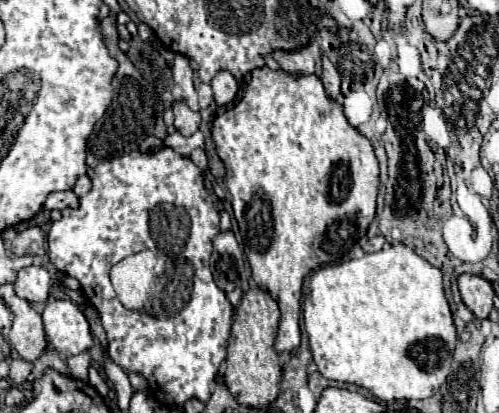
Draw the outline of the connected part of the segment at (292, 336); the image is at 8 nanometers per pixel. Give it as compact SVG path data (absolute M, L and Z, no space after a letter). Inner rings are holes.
M261 67L255 69L251 73L251 81L245 89L245 95L241 97L239 103L235 103L231 109L223 111L217 115L217 119L213 121L213 129L211 129L213 141L217 145L217 155L221 157L227 175L225 175L225 185L229 189L229 193L233 195L233 213L235 219L239 223L239 231L241 237L245 237L245 255L247 261L251 265L251 273L253 273L253 281L257 283L259 289L265 289L279 305L281 309L281 321L279 321L279 333L275 339L275 349L277 353L293 353L299 349L301 343L301 331L299 331L299 317L301 317L301 287L303 287L303 279L317 267L321 265L329 265L329 263L339 263L341 259L347 257L347 253L353 249L353 245L367 233L369 223L375 217L375 199L377 199L377 189L379 189L379 161L373 153L371 143L355 129L349 125L349 121L343 115L343 109L331 101L319 81L317 75L299 75L299 77L291 77L285 71L271 71L269 67Z

